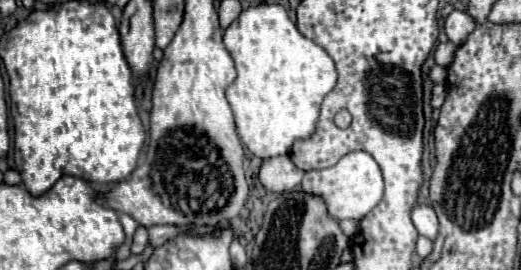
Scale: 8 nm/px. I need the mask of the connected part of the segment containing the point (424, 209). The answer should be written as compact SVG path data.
M417 206L413 210L413 224L417 228L417 232L429 240L435 240L439 234L439 220L437 214L433 210L433 206Z

